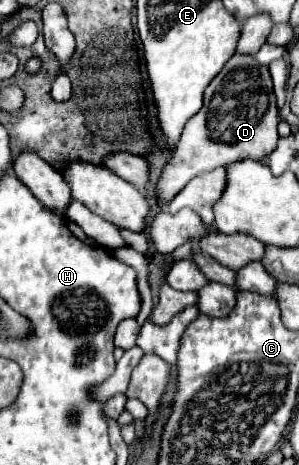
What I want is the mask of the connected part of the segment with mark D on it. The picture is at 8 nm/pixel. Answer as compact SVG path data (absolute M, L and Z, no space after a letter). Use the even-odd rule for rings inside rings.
M235 54L225 66L223 70L211 80L211 84L205 90L205 102L203 108L185 124L183 134L177 142L177 148L173 152L171 162L165 166L163 176L159 180L159 198L163 200L171 200L193 176L199 176L203 172L211 172L219 166L231 164L231 162L239 162L239 160L263 160L267 158L279 140L277 134L277 106L275 106L275 94L273 94L273 82L271 82L271 74L269 68L259 64L255 56L243 56L243 54Z

